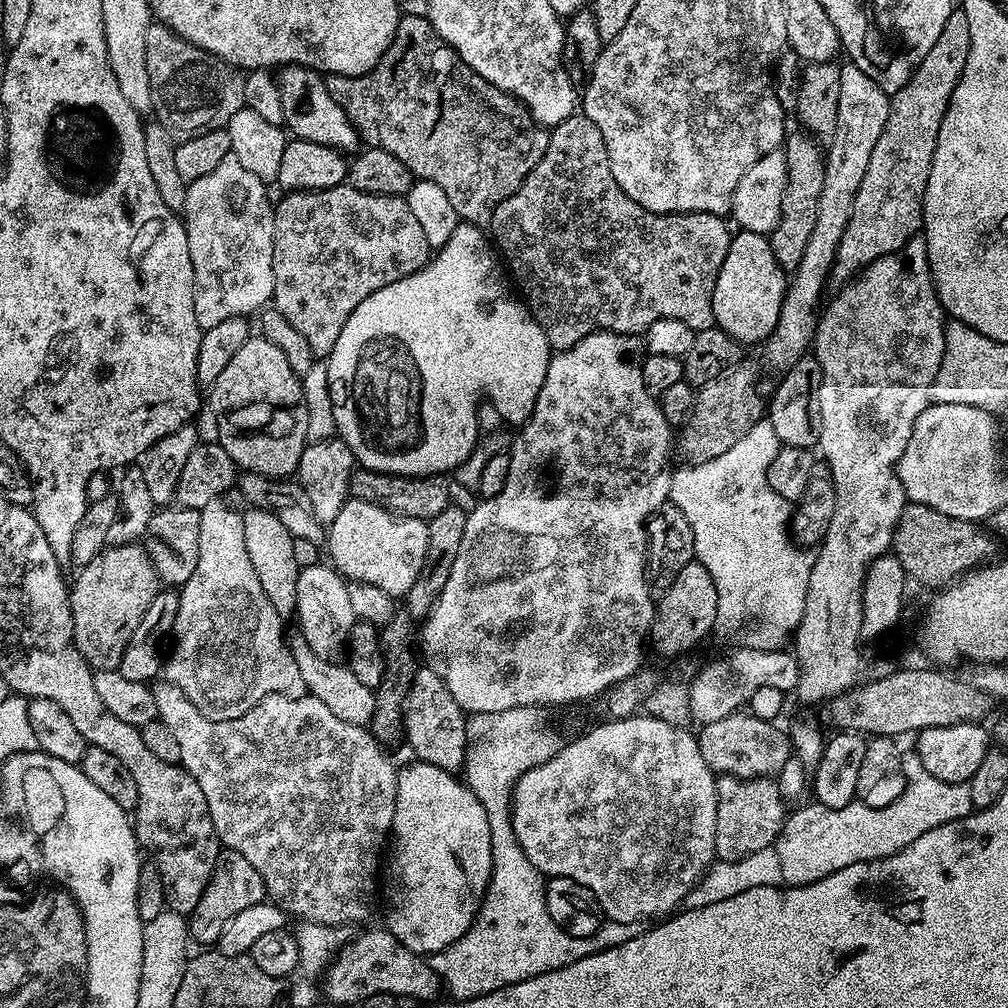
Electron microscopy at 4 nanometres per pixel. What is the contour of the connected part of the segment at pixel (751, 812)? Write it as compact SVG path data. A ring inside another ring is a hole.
M720 776L716 781L716 801L716 860L746 858L775 845L786 819L786 803L775 779L759 776L743 780L737 776Z

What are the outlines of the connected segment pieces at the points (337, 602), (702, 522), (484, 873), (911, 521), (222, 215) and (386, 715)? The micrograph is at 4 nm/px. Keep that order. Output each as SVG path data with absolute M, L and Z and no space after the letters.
M321 562L306 566L298 574L298 594L296 595L295 623L300 623L299 635L306 638L306 643L318 658L339 661L345 655L350 630L357 619L350 606L350 594L345 577L335 568Z
M762 418L749 432L742 434L726 454L718 454L718 458L710 458L701 464L688 464L672 472L670 502L686 514L686 522L690 522L690 530L694 530L695 559L710 570L714 590L718 590L715 635L735 636L735 643L741 648L783 649L787 645L784 643L787 640L789 643L802 622L806 606L813 557L807 556L804 553L807 551L790 535L793 505L774 491L768 481L770 462L774 462L781 447L778 434L774 434L774 426Z
M412 762L409 768L401 767L396 773L396 819L394 821L394 844L400 849L392 860L392 873L388 876L388 900L392 909L388 912L387 931L396 935L396 940L402 942L412 952L431 954L442 951L446 946L458 942L468 927L476 921L478 905L484 900L484 890L488 887L488 879L492 876L492 843L490 842L490 818L484 816L482 802L476 800L476 795L468 790L467 783L456 781L451 772L435 768L423 762Z
M908 502L896 523L891 551L911 579L913 576L924 584L939 585L983 565L991 557L988 555L992 552L992 541L993 537L973 521L950 518L950 514L942 514L930 506Z
M236 156L222 158L210 174L191 181L186 190L182 219L186 242L190 246L190 262L194 266L196 293L194 314L198 314L201 329L207 330L226 322L226 318L251 317L271 301L274 290L274 204L268 201L265 181L260 180Z
M397 610L394 618L390 618L390 622L380 628L380 647L384 649L384 673L382 682L374 690L376 709L372 715L370 731L381 746L396 744L399 740L401 743L405 739L404 703L410 694L410 686L414 682L418 667L418 656L413 648L414 628L412 632L412 627L414 627L412 615L406 610Z

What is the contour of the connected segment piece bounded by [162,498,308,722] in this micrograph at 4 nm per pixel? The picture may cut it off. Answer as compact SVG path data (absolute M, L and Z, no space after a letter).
M221 498L199 509L198 566L179 589L178 614L170 633L172 653L167 653L162 668L167 683L182 690L203 716L218 722L242 718L267 696L298 698L308 690L288 649L285 621L270 606L250 566L243 515L226 501Z

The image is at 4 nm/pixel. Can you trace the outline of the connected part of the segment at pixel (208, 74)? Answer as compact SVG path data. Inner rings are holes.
M153 22L150 30L146 30L146 70L150 70L150 94L155 119L181 137L227 128L230 118L234 118L234 114L245 107L245 77L225 60L219 60L214 54L174 35L165 24Z

